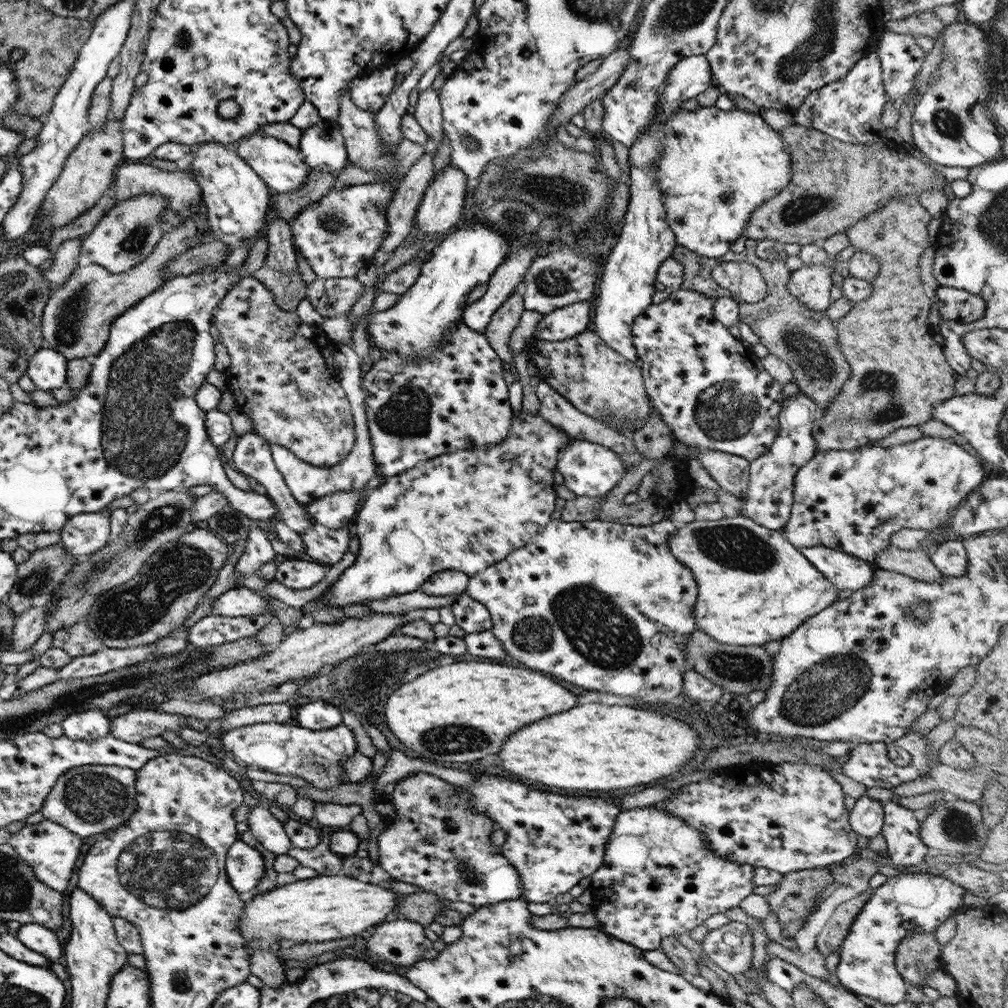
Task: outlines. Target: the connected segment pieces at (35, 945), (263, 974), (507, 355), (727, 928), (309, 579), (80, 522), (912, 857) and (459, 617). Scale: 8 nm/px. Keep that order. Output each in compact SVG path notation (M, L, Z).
M22 924L12 933L25 948L51 961L61 956L61 944L52 929L37 924Z
M262 947L248 955L249 972L268 987L280 987L285 982L284 971L275 951Z
M513 289L495 309L485 327L483 336L503 362L511 362L512 354L507 343L510 332L515 328L523 311L521 290Z
M729 921L710 930L700 944L707 958L731 976L750 966L753 937L746 924Z
M276 558L275 582L291 590L305 590L321 582L330 565L322 565L305 558Z
M101 511L70 516L58 531L58 544L73 556L93 554L110 538L109 513Z
M895 798L883 802L882 809L884 817L880 833L883 835L886 844L887 859L890 866L893 866L893 868L897 868L897 866L905 868L905 866L915 866L915 864L923 862L923 857L930 850L919 838L920 822L915 819L913 811L899 805Z
M457 596L455 602L449 607L457 625L465 634L473 632L490 631L492 628L491 616L481 603L463 596Z

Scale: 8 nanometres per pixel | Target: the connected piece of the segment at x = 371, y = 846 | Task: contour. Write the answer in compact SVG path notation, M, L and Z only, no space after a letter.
M373 775L369 781L340 784L335 788L328 788L327 790L317 790L317 788L308 786L297 787L294 790L296 797L302 796L314 803L360 805L369 830L366 840L368 847L365 851L365 856L368 858L369 863L372 864L377 864L378 862L376 837L386 827L386 822L381 820L373 805L375 802L374 784L377 777L378 775Z

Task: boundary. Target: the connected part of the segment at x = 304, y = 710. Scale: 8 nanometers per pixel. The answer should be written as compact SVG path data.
M323 701L301 705L293 713L293 721L307 730L329 730L342 723L340 710Z

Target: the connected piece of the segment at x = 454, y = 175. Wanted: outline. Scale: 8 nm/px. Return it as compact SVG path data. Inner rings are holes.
M450 162L441 168L439 174L433 176L433 180L430 180L430 184L425 190L424 196L421 197L419 204L416 206L416 213L414 216L417 221L413 221L412 226L416 225L421 233L429 234L442 234L447 235L451 230L455 228L457 219L459 218L459 212L463 208L463 200L465 200L466 185L469 183L469 179L465 177L465 174L455 168L454 164Z

